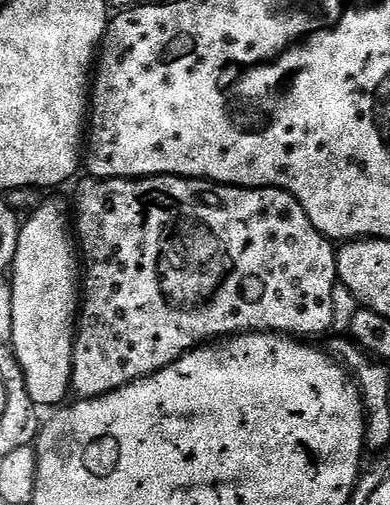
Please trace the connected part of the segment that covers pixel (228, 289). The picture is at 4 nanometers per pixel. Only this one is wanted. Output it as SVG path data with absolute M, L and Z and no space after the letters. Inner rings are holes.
M150 175L147 179L93 179L85 178L85 183L76 191L76 215L74 211L74 231L78 236L78 251L82 256L82 302L78 307L78 322L74 328L74 338L72 341L72 375L70 391L73 396L80 399L97 399L99 395L105 395L111 391L117 391L127 383L132 383L135 379L141 379L147 375L152 375L164 367L168 367L176 359L181 359L183 355L193 350L197 345L205 341L216 341L221 337L231 337L233 335L243 335L254 331L270 331L282 335L293 337L312 337L308 335L320 335L326 332L332 325L332 294L336 292L338 280L336 278L336 252L333 240L326 238L306 217L302 205L290 193L286 193L277 187L229 187L222 183L209 183L207 179L183 179L181 175Z

